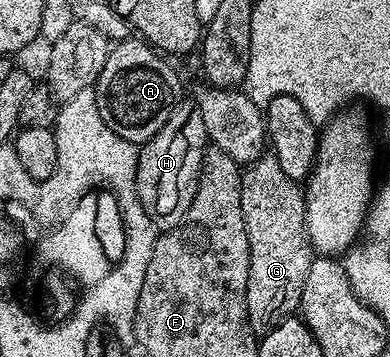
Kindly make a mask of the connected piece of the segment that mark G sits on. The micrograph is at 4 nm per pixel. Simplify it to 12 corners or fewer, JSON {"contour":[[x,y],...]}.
{"contour":[[266,153],[244,168],[247,317],[300,308],[315,252],[302,188]]}

